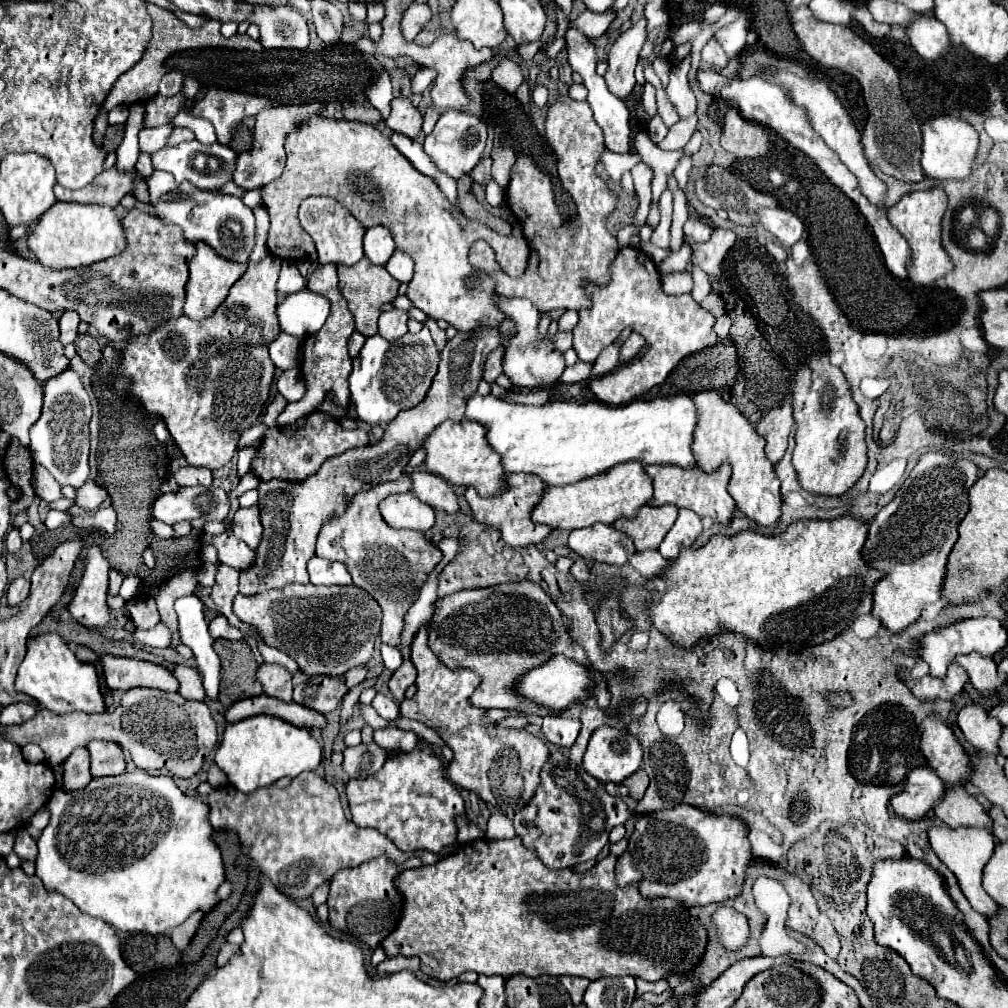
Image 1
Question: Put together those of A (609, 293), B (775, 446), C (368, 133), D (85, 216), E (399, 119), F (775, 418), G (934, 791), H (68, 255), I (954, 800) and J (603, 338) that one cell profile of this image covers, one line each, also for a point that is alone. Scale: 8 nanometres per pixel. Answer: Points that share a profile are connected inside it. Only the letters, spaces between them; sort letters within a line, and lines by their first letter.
A J
B F
C
D H
E
G
I

